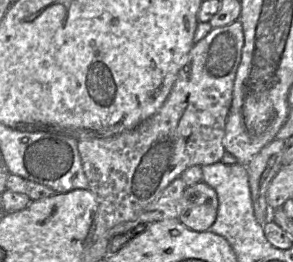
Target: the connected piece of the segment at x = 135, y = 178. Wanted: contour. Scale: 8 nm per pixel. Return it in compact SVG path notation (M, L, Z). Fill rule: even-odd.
M239 20L213 28L194 44L167 99L155 114L118 134L78 140L89 190L98 203L93 242L117 224L135 220L188 167L221 161L225 154L222 140L243 47L244 32Z

